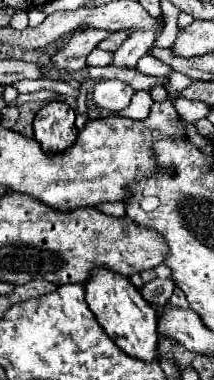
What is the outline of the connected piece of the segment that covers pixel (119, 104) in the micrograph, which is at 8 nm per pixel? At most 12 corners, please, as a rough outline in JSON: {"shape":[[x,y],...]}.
{"shape":[[101,80],[91,98],[101,108],[119,112],[135,90],[121,80]]}

